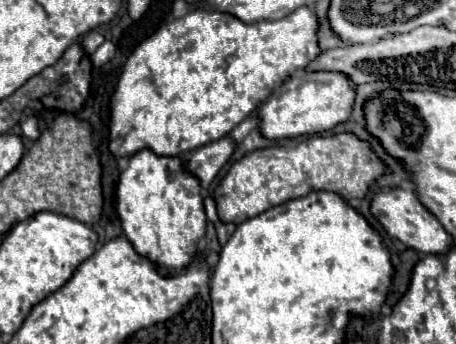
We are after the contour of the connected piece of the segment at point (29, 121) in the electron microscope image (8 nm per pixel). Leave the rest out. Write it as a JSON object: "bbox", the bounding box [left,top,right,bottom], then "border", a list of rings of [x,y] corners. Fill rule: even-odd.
{"bbox":[21,113,40,141],"border":[[[33,113],[23,120],[21,123],[22,136],[34,141],[40,136],[40,131],[38,130],[38,115]]]}

